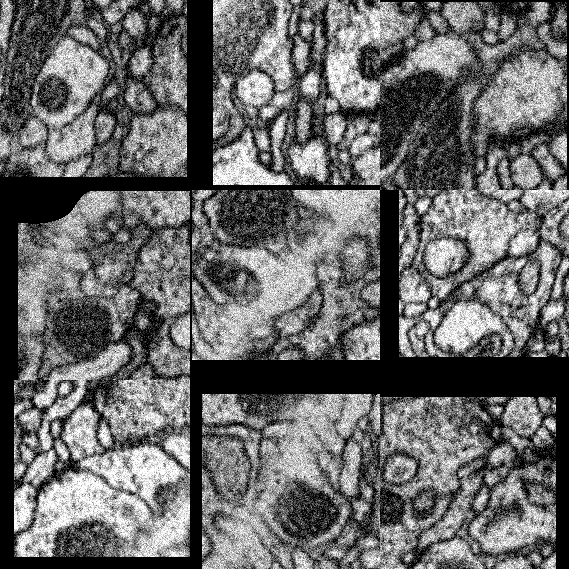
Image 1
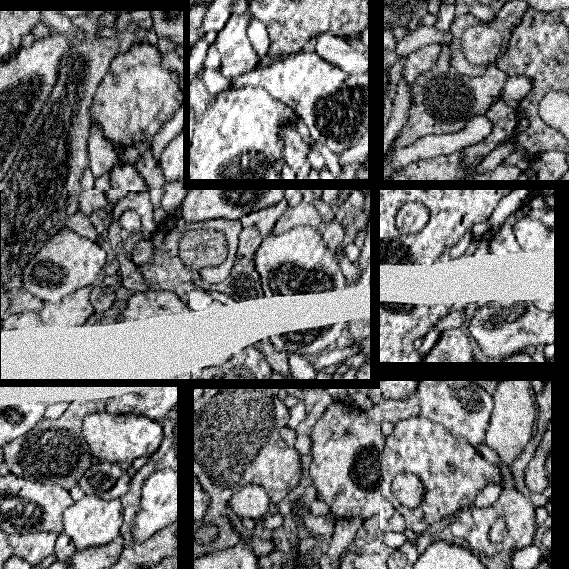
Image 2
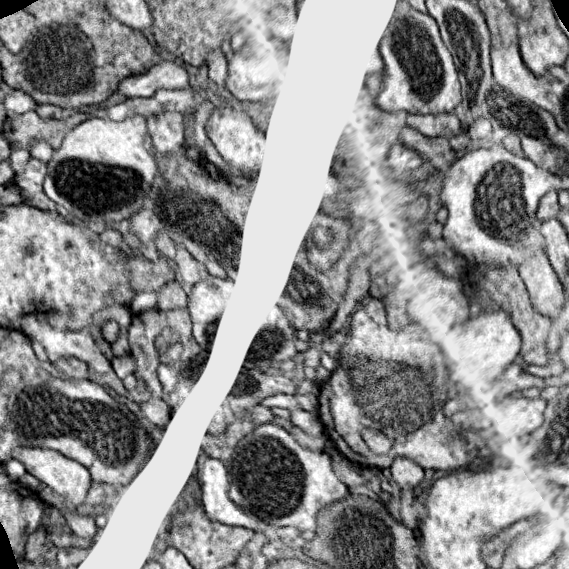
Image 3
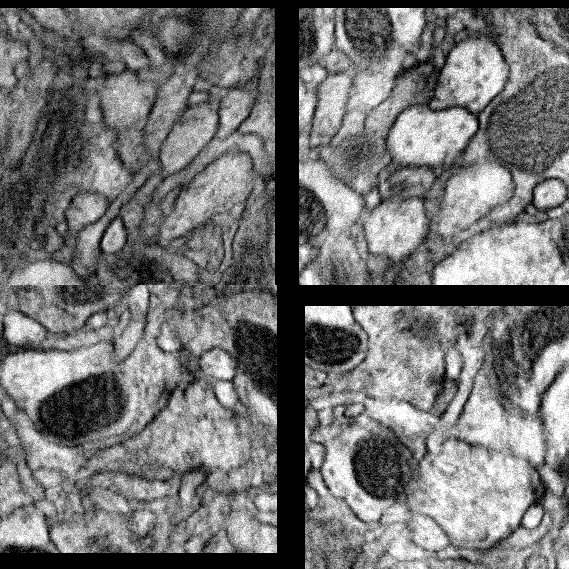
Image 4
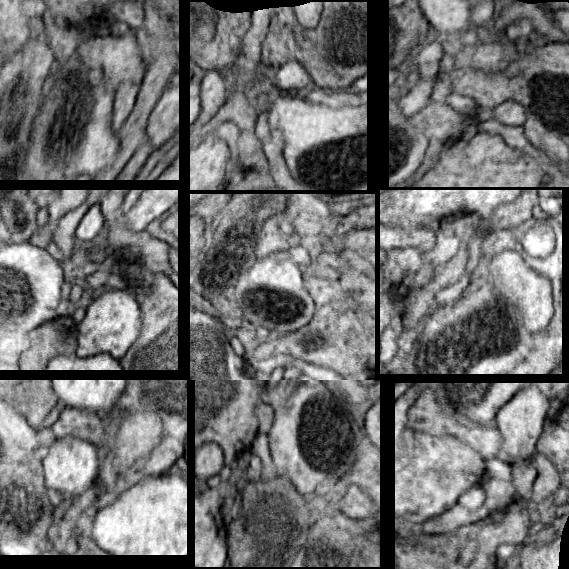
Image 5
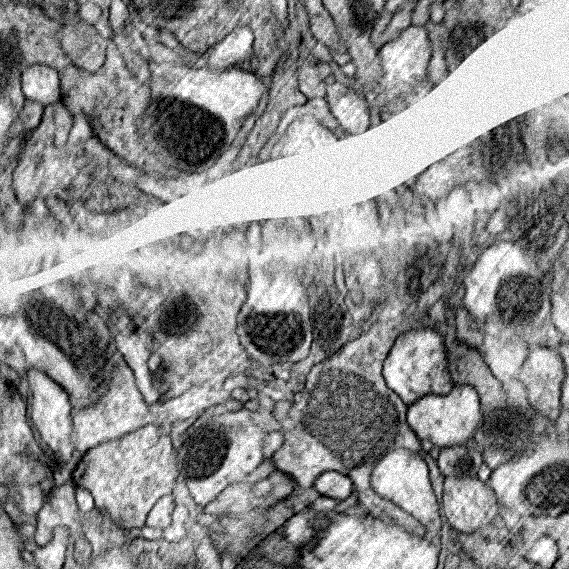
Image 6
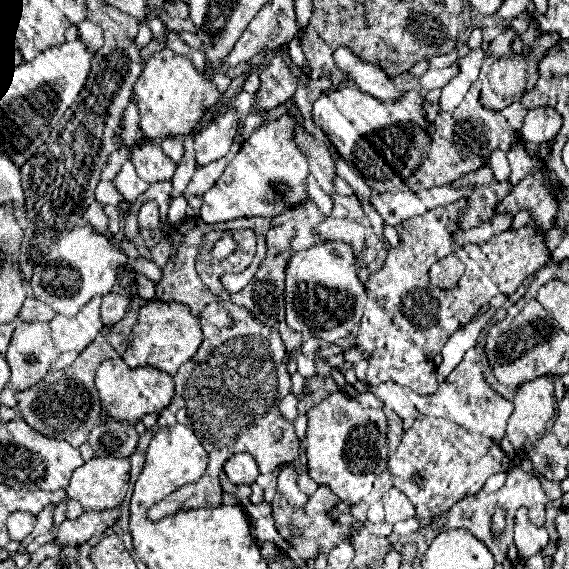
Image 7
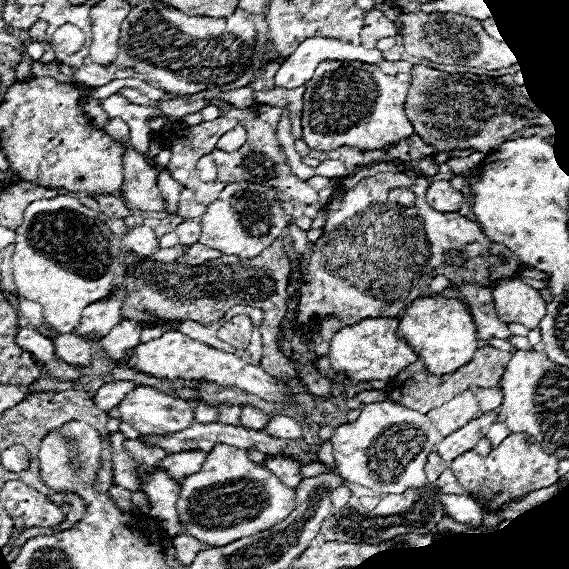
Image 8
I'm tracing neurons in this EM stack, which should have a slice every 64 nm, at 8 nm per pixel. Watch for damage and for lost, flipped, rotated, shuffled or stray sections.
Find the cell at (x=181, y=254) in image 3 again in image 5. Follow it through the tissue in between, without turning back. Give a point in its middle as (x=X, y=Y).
(x=299, y=255)

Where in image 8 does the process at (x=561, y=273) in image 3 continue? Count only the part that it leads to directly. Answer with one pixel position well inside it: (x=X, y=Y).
(x=450, y=448)

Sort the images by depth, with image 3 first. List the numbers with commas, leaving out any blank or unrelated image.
3, 8, 5, 4, 6, 7, 2, 1

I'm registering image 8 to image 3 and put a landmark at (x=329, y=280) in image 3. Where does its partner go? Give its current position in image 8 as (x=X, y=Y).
(x=262, y=308)

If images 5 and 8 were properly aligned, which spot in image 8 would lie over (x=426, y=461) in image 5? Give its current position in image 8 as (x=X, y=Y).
(x=304, y=26)

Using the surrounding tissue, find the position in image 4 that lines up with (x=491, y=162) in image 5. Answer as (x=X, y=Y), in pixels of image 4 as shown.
(x=205, y=420)

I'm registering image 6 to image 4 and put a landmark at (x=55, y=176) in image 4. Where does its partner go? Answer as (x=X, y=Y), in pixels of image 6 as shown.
(x=489, y=171)

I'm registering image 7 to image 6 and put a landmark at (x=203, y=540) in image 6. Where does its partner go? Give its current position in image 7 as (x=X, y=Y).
(x=347, y=540)

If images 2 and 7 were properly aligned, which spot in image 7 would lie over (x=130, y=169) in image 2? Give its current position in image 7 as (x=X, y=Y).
(x=160, y=156)

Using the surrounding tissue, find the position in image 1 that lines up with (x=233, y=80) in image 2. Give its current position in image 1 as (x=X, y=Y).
(x=77, y=466)

